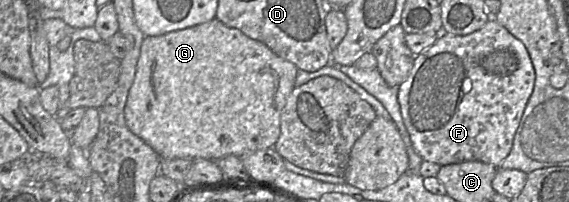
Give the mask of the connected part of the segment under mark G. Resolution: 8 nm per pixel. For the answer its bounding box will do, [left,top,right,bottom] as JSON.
[124,18,298,161]

